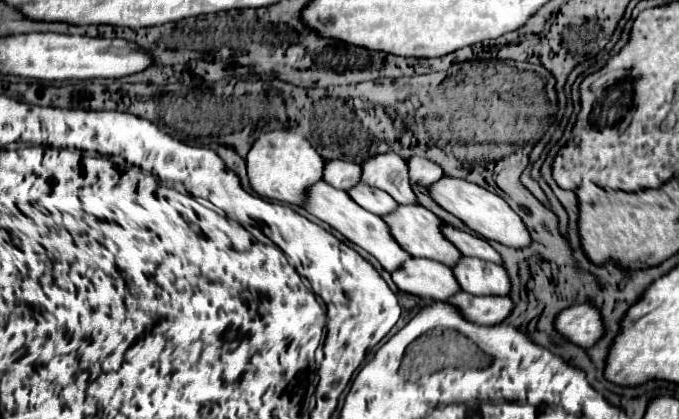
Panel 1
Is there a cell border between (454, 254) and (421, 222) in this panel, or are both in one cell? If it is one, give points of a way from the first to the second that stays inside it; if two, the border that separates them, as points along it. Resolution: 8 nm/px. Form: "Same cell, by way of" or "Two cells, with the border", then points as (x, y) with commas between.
Same cell, by way of (433, 241)

